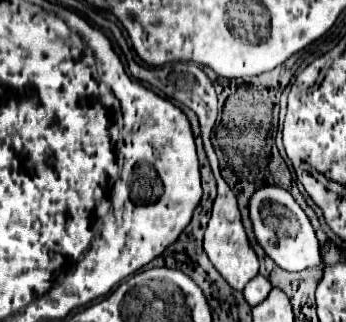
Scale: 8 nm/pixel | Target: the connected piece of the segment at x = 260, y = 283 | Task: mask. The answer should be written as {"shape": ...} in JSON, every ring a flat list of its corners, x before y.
{"shape":[[255,276,251,282,247,282,243,294,249,306,257,306,261,304,271,292,271,282,265,276]]}

